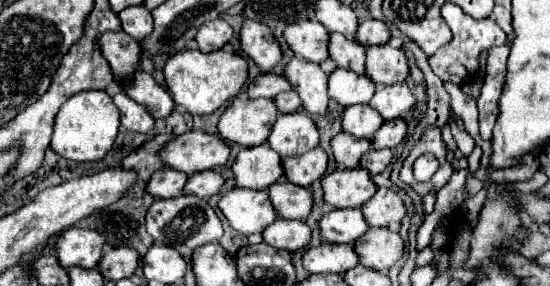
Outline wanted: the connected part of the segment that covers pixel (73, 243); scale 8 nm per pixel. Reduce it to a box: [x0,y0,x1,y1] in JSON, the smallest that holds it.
[54,228,104,268]

